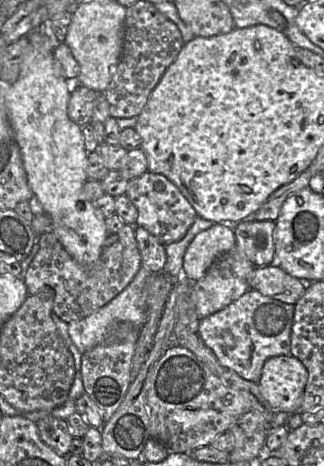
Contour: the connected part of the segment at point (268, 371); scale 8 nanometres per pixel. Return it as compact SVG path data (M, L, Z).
M296 357L269 358L258 382L262 396L276 412L297 413L302 403L308 371Z

